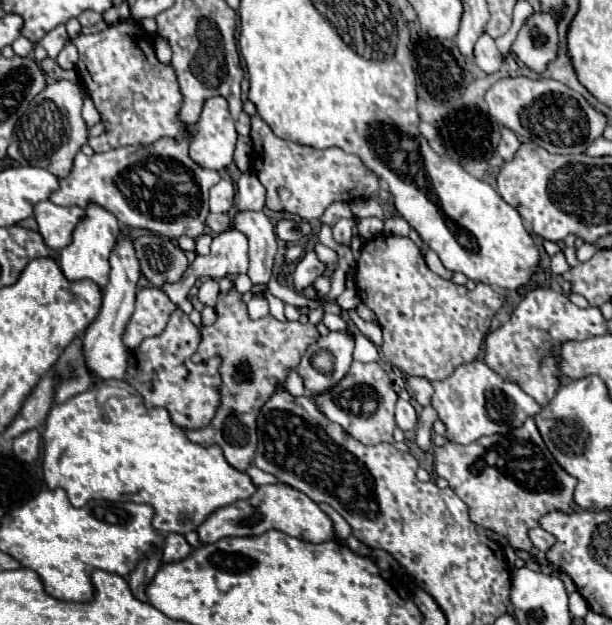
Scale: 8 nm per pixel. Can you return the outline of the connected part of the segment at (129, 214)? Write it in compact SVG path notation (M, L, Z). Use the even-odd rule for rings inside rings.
M161 138L159 142L149 144L147 150L145 146L123 146L103 154L93 154L93 156L85 156L83 152L79 152L75 156L71 174L59 180L59 190L55 190L49 196L49 200L59 206L85 206L89 200L93 200L105 210L109 210L111 214L115 214L117 220L127 228L143 228L169 238L177 238L183 234L197 238L203 234L205 216L209 214L209 206L207 206L209 188L217 184L221 176L213 170L205 170L199 164L195 164L189 158L187 148L189 144L185 140L175 142L171 138Z

